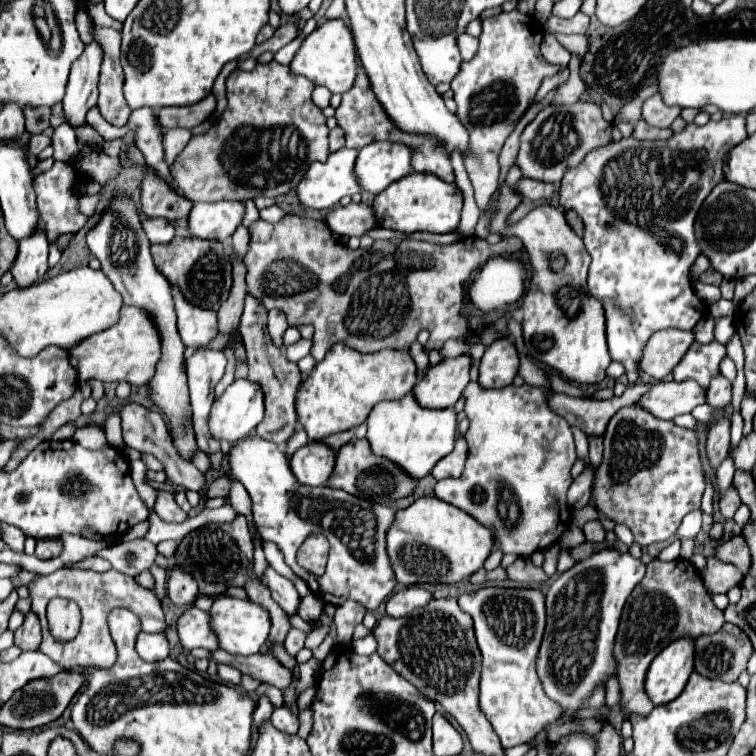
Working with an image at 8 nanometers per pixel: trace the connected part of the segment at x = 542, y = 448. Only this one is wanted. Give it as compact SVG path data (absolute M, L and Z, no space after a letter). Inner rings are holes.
M470 382L462 392L466 398L464 412L470 418L470 428L464 436L468 442L466 468L458 480L446 478L434 488L434 494L440 500L458 506L494 530L496 548L504 554L532 556L536 550L544 550L554 544L568 524L570 510L566 506L566 492L572 484L570 468L578 456L568 422L548 406L550 394L552 390L548 386L538 388L524 384L520 388L506 386L498 390L482 390L476 382Z

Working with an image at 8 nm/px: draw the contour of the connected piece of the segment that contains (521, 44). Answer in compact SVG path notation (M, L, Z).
M512 10L492 18L484 18L482 34L478 38L478 52L472 60L464 60L460 64L458 76L452 80L454 102L458 106L456 116L470 134L474 154L478 154L478 158L466 158L466 170L470 174L474 198L480 210L488 206L490 196L500 184L498 154L504 140L532 104L542 80L564 70L562 66L554 66L542 58L542 38L544 28L530 14Z

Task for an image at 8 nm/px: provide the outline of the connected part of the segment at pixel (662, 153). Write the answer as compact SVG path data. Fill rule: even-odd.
M724 116L722 120L710 120L706 126L688 124L680 134L670 140L636 140L622 138L606 146L606 150L590 152L582 166L570 168L560 186L560 208L574 210L584 222L584 246L592 258L588 274L588 290L598 298L606 310L606 338L612 360L626 366L630 384L640 380L636 362L646 346L648 338L664 328L692 330L706 312L706 304L694 294L690 282L690 266L700 256L698 242L694 238L694 220L706 198L706 194L724 180L724 156L732 146L746 138L744 116Z

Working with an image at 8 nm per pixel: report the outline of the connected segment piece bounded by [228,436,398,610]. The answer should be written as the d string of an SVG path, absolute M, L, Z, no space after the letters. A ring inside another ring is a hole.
M248 436L234 444L228 460L232 476L246 486L254 502L254 520L262 540L270 540L280 546L286 564L310 586L312 594L332 606L354 600L366 610L376 610L388 598L396 586L396 576L386 552L386 532L396 520L396 508L386 506L386 512L382 514L374 502L350 496L342 490L300 484L290 472L282 450L274 442L258 436ZM314 532L324 534L330 542L330 558L322 576L308 574L296 564L298 548Z

